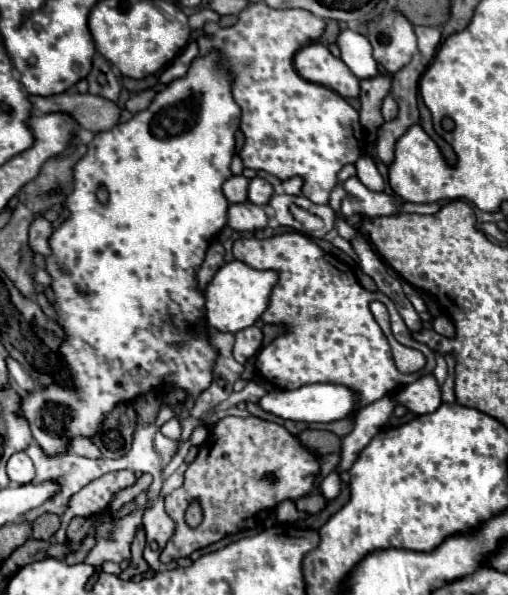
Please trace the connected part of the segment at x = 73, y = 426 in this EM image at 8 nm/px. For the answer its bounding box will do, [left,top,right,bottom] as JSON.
[17,53,241,457]

